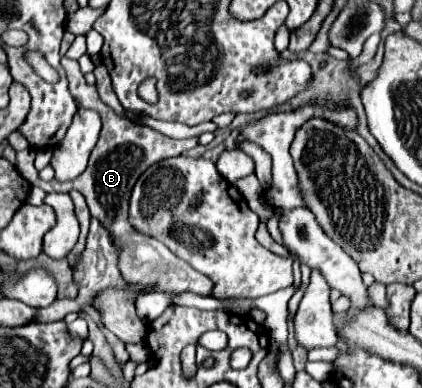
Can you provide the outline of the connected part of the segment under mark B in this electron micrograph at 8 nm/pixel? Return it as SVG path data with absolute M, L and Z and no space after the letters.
M70 31L64 33L62 39L62 67L66 69L66 77L70 83L70 93L76 99L78 107L86 107L86 109L94 109L100 113L102 117L102 131L100 131L100 139L90 155L90 163L86 167L86 171L82 175L78 175L74 181L70 183L60 183L60 181L40 181L38 173L34 169L34 151L32 149L24 149L16 153L16 169L20 171L20 175L30 183L30 185L38 185L40 189L44 189L46 193L68 193L68 189L76 189L84 195L88 209L92 213L92 217L96 217L102 227L112 235L114 243L120 245L118 249L118 269L124 277L126 283L140 283L140 285L154 285L156 291L172 291L172 293L180 293L180 291L192 291L198 295L210 295L214 289L214 283L198 273L196 269L192 269L184 259L178 259L164 243L160 243L158 239L152 239L150 235L144 235L140 231L136 231L130 221L128 221L128 203L130 203L130 193L132 187L136 183L136 179L154 163L168 159L168 157L178 157L180 153L192 149L198 145L198 137L192 139L172 139L166 137L142 123L132 123L130 119L120 119L112 109L108 109L104 103L100 103L100 97L96 93L96 87L86 85L84 75L80 71L78 61L72 61L66 57L68 47L72 45L74 35Z

